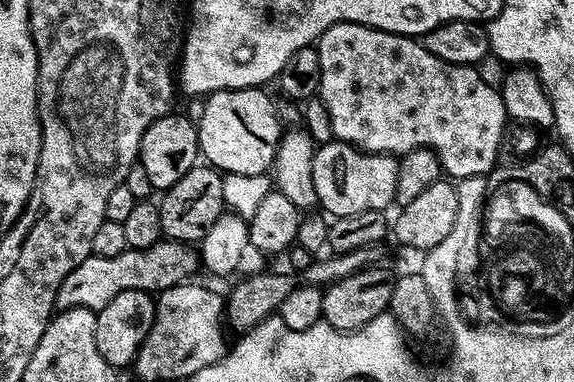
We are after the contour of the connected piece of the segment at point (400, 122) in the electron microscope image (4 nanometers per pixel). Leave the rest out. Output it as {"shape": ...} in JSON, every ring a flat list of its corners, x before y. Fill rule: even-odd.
{"shape":[[350,21,335,23,317,38,315,48,321,72,319,100,325,104,331,119,334,138,365,153,404,155,412,149,429,149,450,178,485,177,497,161,507,126,500,92,483,83,476,67,454,65,421,43,402,33,388,33]]}

